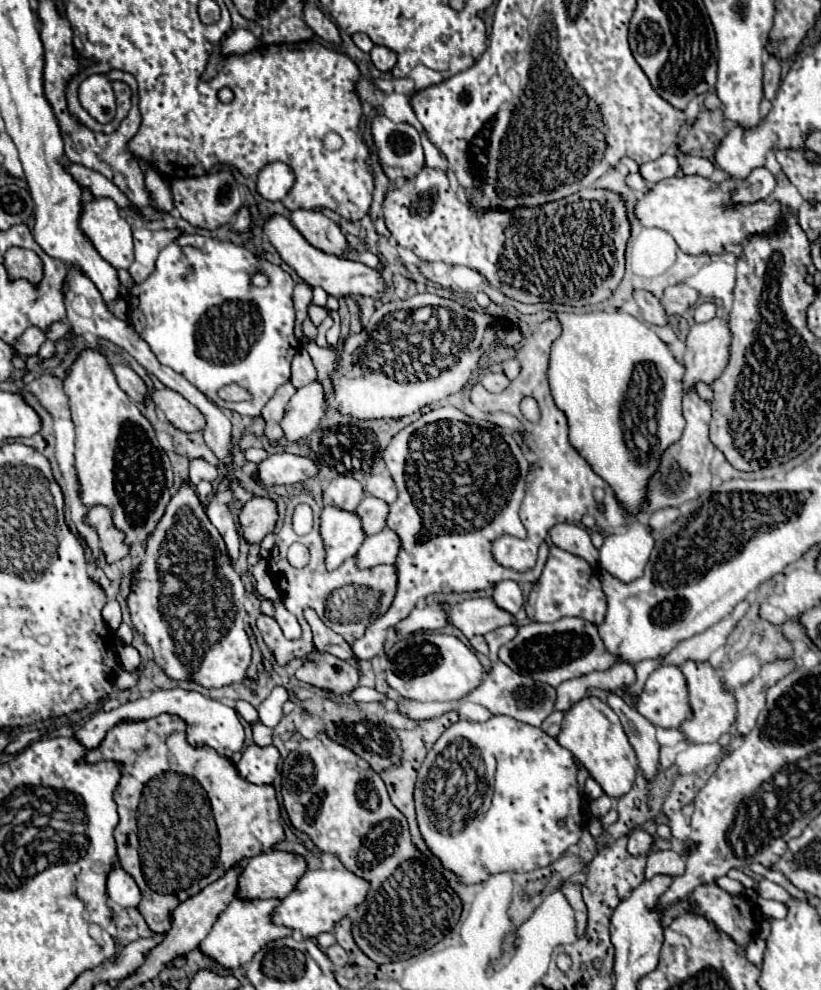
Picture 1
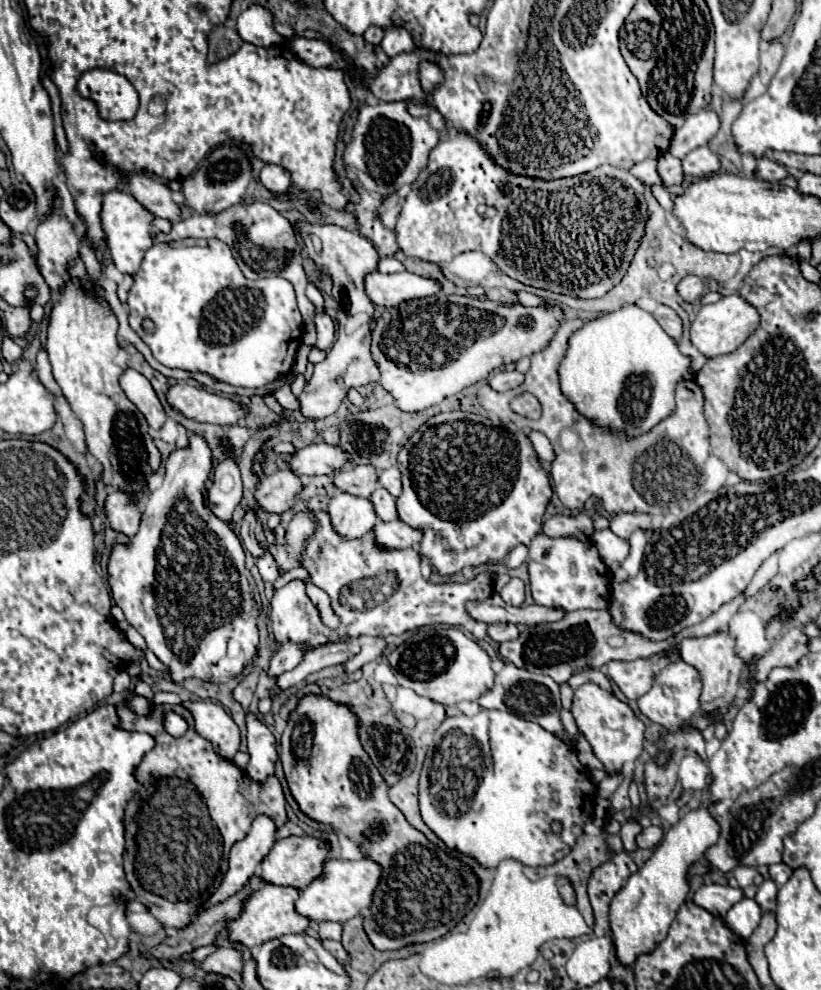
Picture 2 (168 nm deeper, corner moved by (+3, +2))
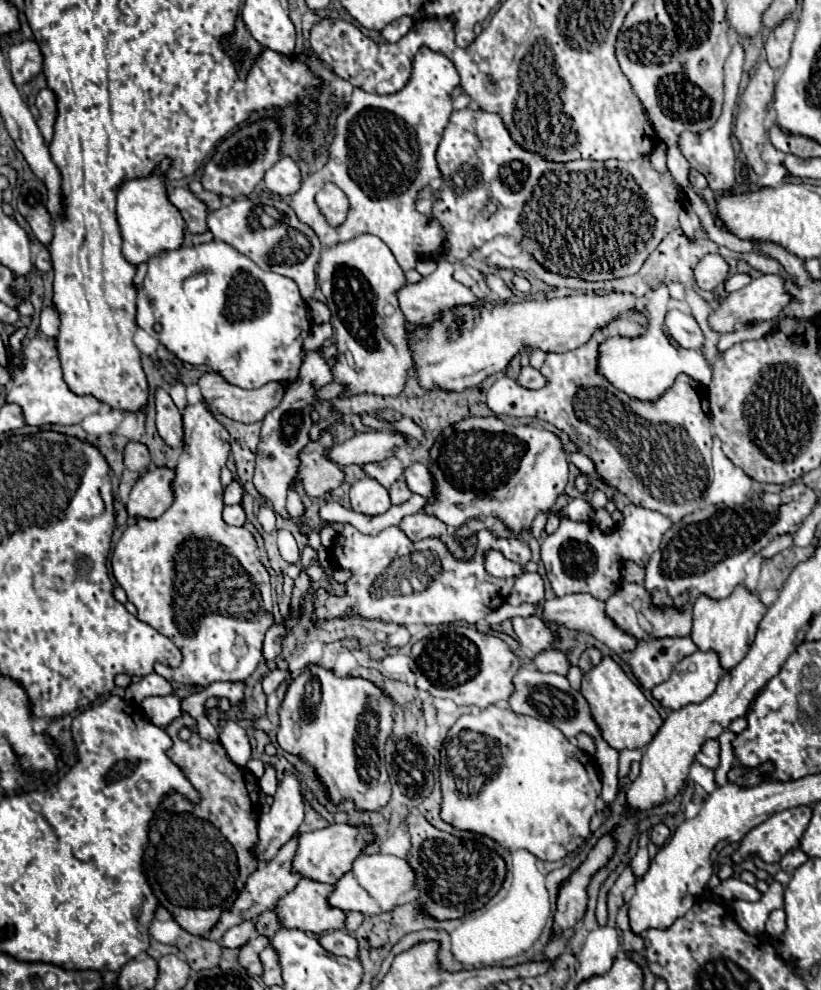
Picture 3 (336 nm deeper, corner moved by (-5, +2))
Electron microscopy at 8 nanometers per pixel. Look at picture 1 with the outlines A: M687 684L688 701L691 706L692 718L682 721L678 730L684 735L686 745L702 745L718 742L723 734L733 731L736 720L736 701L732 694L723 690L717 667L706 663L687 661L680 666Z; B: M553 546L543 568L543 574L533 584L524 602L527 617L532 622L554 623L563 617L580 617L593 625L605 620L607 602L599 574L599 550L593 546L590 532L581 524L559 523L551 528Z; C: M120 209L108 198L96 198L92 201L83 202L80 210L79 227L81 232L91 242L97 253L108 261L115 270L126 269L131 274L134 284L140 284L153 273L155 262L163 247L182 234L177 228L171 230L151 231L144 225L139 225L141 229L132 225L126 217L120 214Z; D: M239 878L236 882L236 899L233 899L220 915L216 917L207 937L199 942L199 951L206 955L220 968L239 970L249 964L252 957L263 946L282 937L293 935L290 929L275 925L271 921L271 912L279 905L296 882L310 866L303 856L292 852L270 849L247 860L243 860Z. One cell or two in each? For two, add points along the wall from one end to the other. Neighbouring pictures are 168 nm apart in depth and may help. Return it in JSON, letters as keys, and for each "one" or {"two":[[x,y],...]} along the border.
{"A":"one","B":{"two":[[553,545],[555,544],[568,552],[581,556],[598,569]]},"C":{"two":[[134,228],[131,231],[133,259],[128,269]]},"D":{"two":[[235,899],[257,899],[279,900]]}}

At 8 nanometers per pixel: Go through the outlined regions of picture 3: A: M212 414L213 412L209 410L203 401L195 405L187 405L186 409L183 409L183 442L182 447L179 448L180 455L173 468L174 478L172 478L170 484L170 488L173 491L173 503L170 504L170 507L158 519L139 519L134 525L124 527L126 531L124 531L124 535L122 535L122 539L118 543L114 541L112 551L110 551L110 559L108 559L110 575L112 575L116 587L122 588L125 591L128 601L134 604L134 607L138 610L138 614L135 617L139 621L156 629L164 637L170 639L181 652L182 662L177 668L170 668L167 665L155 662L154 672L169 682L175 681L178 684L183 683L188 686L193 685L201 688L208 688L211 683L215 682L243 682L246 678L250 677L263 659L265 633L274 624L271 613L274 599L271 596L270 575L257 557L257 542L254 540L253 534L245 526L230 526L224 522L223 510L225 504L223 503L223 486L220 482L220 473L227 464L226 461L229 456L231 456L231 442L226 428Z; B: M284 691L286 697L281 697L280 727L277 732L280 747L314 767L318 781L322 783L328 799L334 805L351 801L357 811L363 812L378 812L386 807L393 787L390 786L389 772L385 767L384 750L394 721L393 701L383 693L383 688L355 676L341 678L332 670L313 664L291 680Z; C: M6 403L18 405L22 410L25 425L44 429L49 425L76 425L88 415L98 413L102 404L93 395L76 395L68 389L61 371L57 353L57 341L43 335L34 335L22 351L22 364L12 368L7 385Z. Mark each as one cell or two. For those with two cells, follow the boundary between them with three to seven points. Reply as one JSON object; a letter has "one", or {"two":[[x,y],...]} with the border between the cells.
{"A":"one","B":"one","C":"one"}

